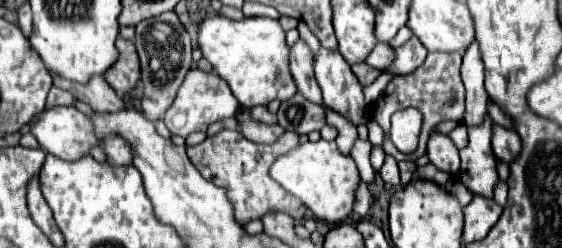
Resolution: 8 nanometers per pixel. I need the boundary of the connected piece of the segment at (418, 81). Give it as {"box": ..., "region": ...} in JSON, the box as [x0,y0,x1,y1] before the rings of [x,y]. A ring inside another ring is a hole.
{"box":[370,54,464,160],"region":[[[428,54],[426,62],[414,70],[412,74],[406,74],[406,76],[398,76],[394,78],[388,88],[380,94],[380,98],[376,100],[376,104],[372,106],[370,110],[370,116],[372,120],[376,120],[382,130],[384,130],[384,152],[386,154],[392,154],[396,160],[418,160],[418,156],[426,154],[426,142],[428,142],[428,136],[430,136],[430,130],[444,122],[444,120],[456,120],[456,122],[462,122],[464,118],[464,84],[460,80],[460,64],[462,64],[462,54]],[[402,108],[418,108],[424,116],[424,124],[422,124],[422,134],[420,134],[420,144],[416,148],[416,152],[412,154],[402,154],[396,150],[396,146],[388,140],[388,132],[390,132],[390,116]]]}

